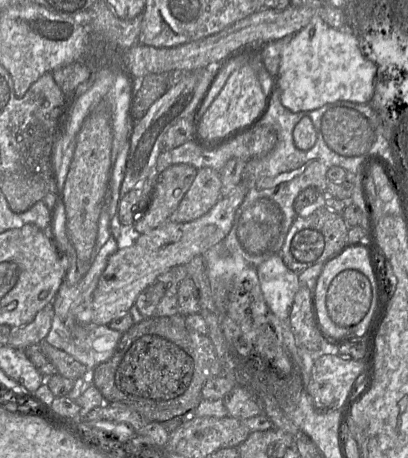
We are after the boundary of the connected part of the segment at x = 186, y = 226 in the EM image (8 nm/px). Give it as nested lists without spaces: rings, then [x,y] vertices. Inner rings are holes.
[[[241,180],[227,196],[201,217],[186,223],[167,221],[160,227],[139,236],[135,244],[118,249],[112,254],[103,271],[92,301],[88,307],[76,314],[76,322],[81,324],[108,325],[116,317],[129,312],[137,297],[149,285],[176,265],[186,265],[197,256],[204,256],[208,250],[221,242],[229,233],[235,213],[241,205],[248,187]]]

